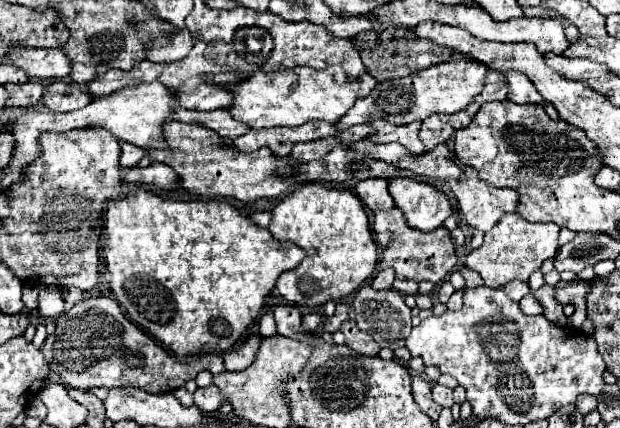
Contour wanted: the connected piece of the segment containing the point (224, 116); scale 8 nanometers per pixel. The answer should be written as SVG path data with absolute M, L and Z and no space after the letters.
M172 102L172 110L174 110L174 120L180 122L192 122L192 124L200 124L206 126L218 134L222 134L224 138L236 138L246 134L250 128L244 122L234 120L226 110L210 110L210 112L194 112L194 110L184 110L178 106L178 102Z

